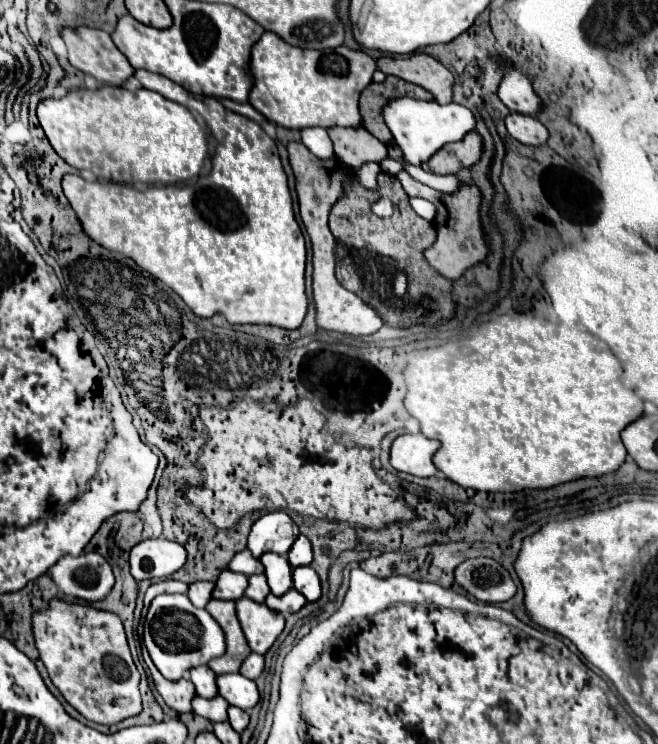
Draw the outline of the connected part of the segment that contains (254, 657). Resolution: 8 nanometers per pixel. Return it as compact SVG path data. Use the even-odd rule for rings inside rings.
M250 654L240 668L240 674L250 680L256 680L262 672L264 672L264 656L260 654Z

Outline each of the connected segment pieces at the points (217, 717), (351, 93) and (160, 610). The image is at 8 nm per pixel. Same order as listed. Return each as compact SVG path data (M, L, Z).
M196 696L192 700L192 708L194 708L196 714L200 714L202 718L208 718L212 722L226 722L228 720L228 714L226 714L228 702L222 696L216 696L216 698L210 698L210 700Z
M264 32L254 44L250 58L252 90L250 104L270 122L284 128L332 128L362 126L358 108L360 92L372 82L376 62L358 50L338 46L332 50L302 50L282 42L276 34Z
M162 594L152 600L144 622L144 644L152 662L168 680L180 680L190 668L204 666L226 652L224 632L218 622L206 610L194 608L186 594Z

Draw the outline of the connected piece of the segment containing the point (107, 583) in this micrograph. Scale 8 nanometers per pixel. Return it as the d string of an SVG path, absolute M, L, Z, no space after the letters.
M84 552L78 558L64 556L48 574L66 596L76 596L86 602L104 600L114 584L110 564L96 552Z

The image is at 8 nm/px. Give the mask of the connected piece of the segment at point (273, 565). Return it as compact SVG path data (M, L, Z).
M264 554L260 558L260 562L264 564L266 568L266 578L268 578L268 586L272 590L272 594L276 596L282 596L284 592L290 590L292 586L292 566L288 564L286 556L280 556L280 554Z

